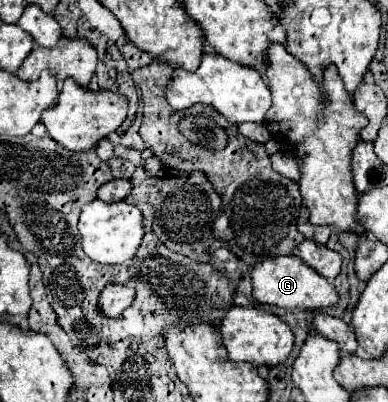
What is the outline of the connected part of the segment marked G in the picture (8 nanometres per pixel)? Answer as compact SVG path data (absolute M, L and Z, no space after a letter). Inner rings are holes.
M285 255L285 257L275 257L275 259L265 259L251 269L253 277L253 301L261 305L277 305L287 311L325 311L333 305L337 305L339 295L335 287L317 271L309 269L301 259L295 255Z

